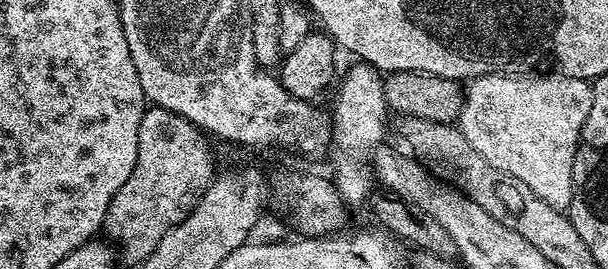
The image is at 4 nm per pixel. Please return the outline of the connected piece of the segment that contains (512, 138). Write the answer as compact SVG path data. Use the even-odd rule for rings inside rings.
M485 73L483 77L478 77L467 82L466 92L464 94L464 106L461 107L458 118L458 127L462 131L462 135L466 135L470 147L474 147L474 151L478 151L482 155L482 159L486 159L486 163L498 167L498 171L502 171L506 175L517 177L519 181L526 183L526 187L530 187L530 191L534 191L534 195L538 195L538 199L546 199L546 203L550 203L550 207L564 211L567 210L568 204L572 202L572 168L574 167L576 144L580 142L580 132L586 123L586 115L590 115L591 102L591 84L589 84L588 81L583 81L577 77Z

